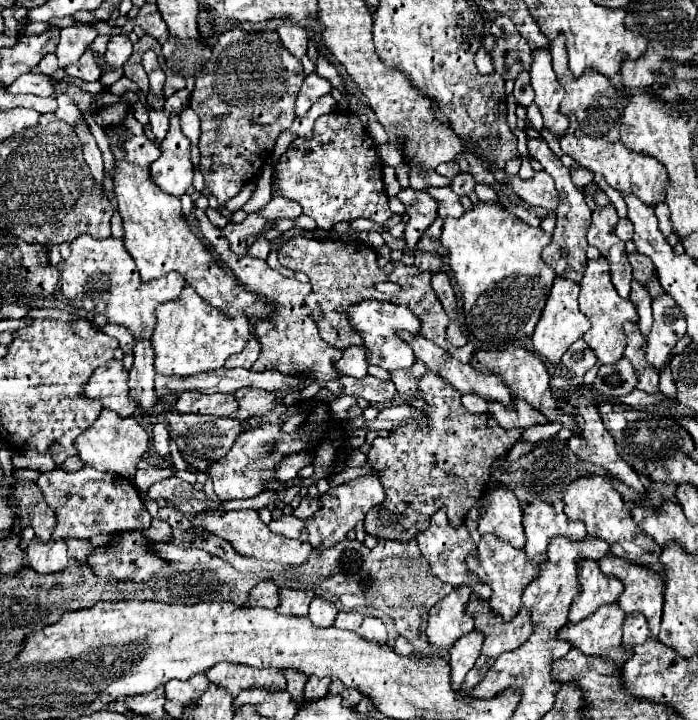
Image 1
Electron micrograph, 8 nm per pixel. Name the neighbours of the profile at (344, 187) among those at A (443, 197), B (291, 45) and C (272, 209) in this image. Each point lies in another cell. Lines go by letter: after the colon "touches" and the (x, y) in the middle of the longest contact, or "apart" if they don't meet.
A: apart
B: apart
C: touches (291, 199)

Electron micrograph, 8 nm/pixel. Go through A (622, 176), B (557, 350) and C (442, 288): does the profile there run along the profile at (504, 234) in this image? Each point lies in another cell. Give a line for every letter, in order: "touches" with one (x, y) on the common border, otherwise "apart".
A: apart
B: touches (544, 306)
C: touches (453, 282)

